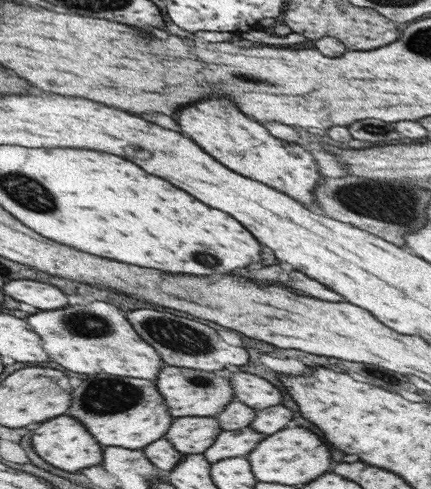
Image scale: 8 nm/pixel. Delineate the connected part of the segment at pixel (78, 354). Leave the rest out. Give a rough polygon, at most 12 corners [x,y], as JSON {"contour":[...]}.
{"contour":[[108,302],[25,320],[78,374],[154,380],[164,366]]}

